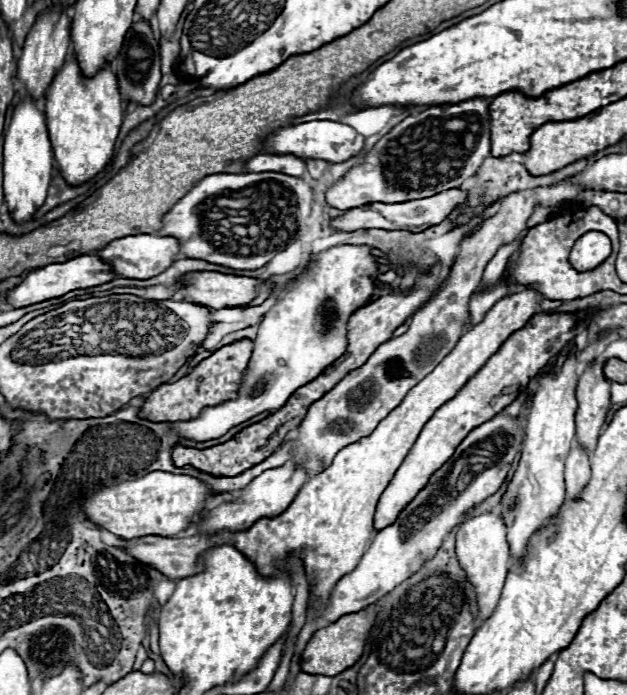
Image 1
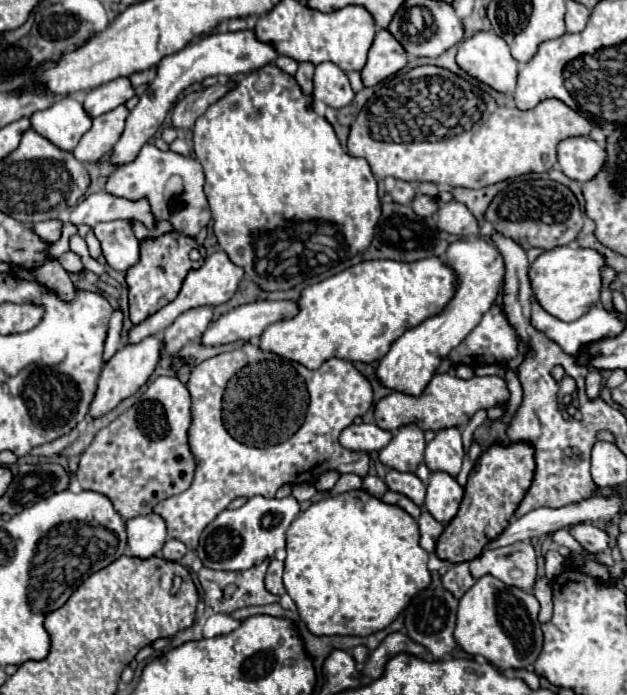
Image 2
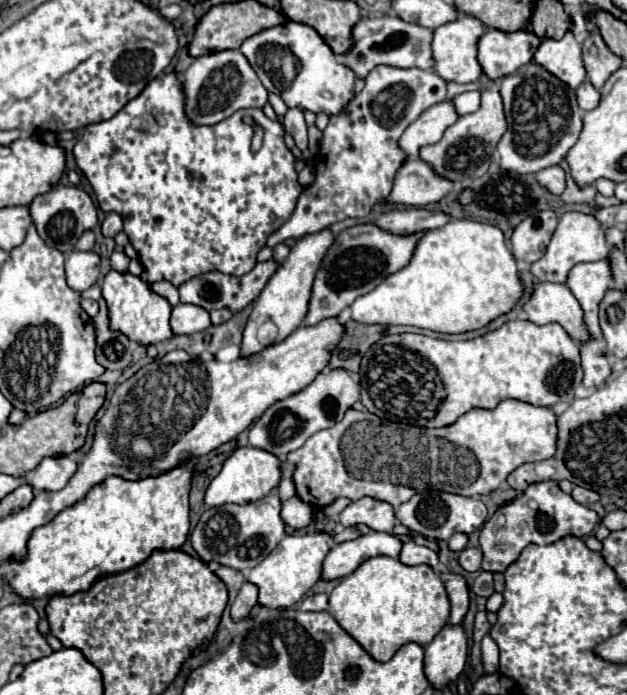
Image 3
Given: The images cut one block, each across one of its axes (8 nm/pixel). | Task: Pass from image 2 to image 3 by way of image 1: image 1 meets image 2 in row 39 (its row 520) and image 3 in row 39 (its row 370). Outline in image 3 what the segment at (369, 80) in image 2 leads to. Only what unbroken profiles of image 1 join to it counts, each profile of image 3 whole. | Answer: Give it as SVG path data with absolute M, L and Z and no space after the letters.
M488 28L478 38L476 58L482 66L482 72L488 78L496 80L514 72L514 54L516 54L518 66L528 64L538 44L540 44L540 38L528 30L498 32L494 28Z

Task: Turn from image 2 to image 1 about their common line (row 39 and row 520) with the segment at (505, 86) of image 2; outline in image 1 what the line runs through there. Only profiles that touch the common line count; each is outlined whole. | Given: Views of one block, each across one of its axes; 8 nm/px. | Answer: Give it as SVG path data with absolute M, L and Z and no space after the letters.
M480 514L476 518L468 518L458 526L456 534L456 556L460 562L460 568L466 572L466 580L474 586L476 602L478 602L478 618L484 622L492 616L502 588L504 580L510 568L510 548L506 542L506 528L502 526L502 518L496 514Z

